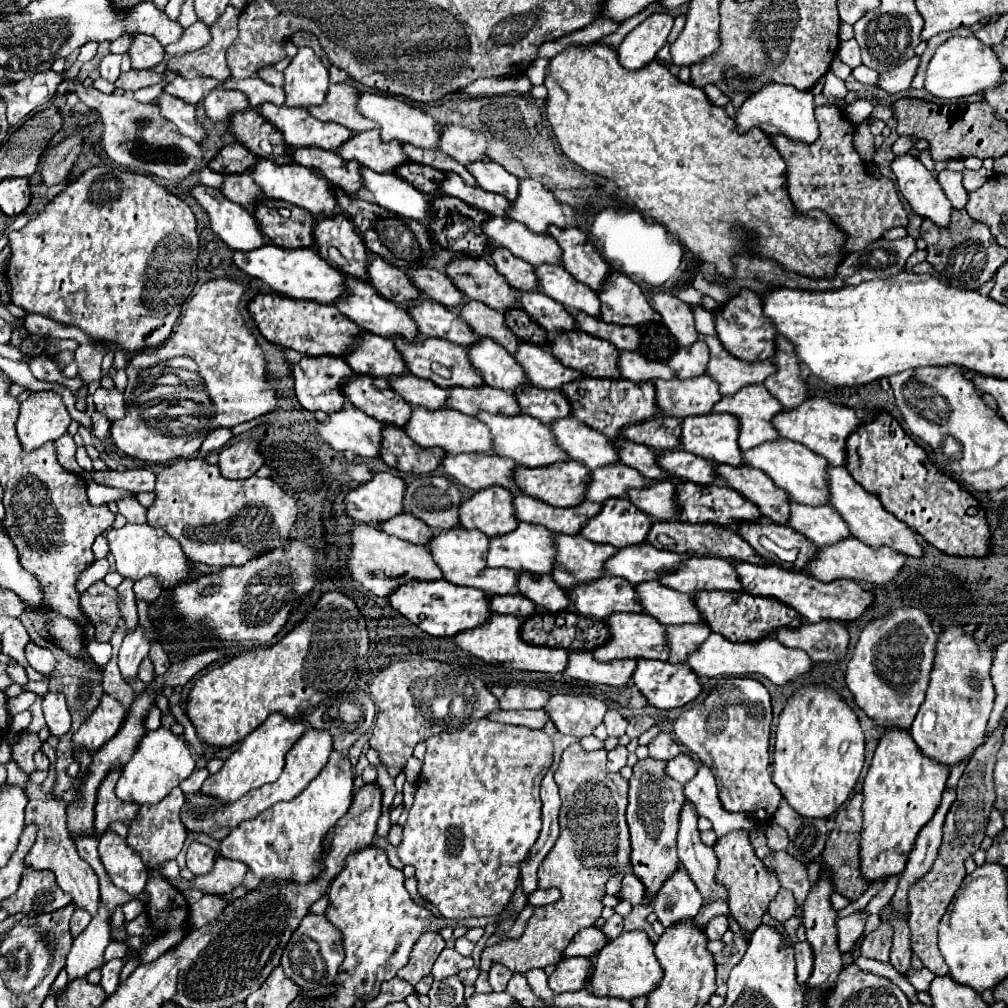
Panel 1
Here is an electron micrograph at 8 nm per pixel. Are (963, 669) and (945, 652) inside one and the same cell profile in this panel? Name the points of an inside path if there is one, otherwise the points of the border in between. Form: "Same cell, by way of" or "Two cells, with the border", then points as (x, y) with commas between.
Same cell, by way of (951, 667)

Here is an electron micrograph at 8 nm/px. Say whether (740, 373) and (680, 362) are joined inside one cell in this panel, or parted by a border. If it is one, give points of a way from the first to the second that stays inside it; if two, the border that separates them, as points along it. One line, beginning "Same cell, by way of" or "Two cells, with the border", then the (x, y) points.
Two cells, with the border (699, 339), (702, 339), (704, 340), (704, 342), (706, 342), (710, 351), (710, 359), (708, 362), (706, 374)

